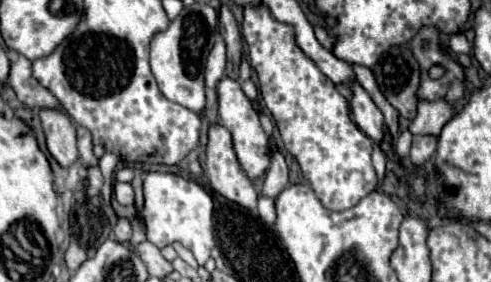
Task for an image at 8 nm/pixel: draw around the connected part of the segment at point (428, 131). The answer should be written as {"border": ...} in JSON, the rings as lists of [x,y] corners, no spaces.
{"border":[[[453,81],[445,99],[437,103],[421,101],[417,107],[417,117],[411,121],[409,131],[414,135],[439,135],[445,123],[455,115],[463,99],[463,83]]]}

